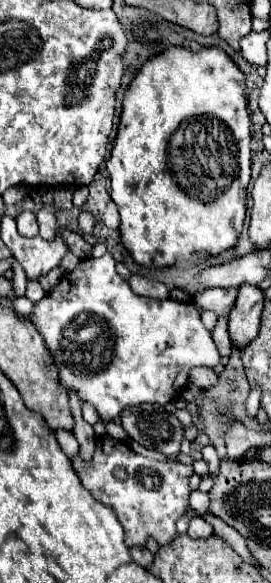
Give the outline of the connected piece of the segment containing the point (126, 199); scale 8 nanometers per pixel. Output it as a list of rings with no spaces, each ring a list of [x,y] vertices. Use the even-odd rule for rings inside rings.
[[[174,46],[142,64],[124,92],[116,140],[106,162],[112,180],[112,200],[122,218],[122,244],[138,264],[170,266],[178,258],[214,256],[236,244],[246,216],[250,138],[252,124],[244,94],[244,74],[222,48],[194,52]]]

